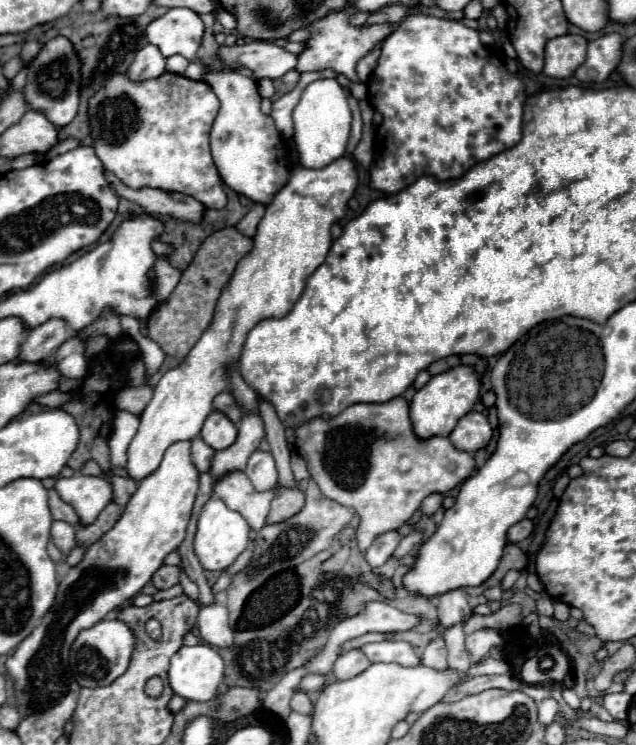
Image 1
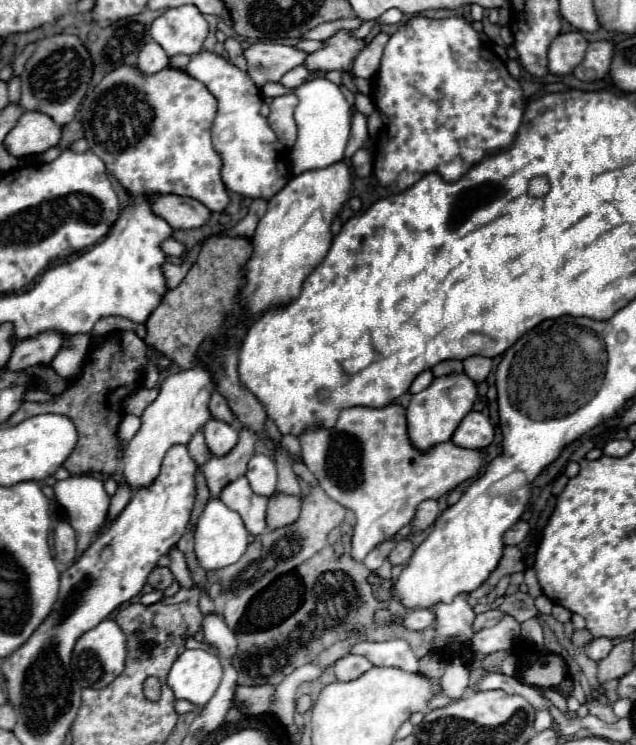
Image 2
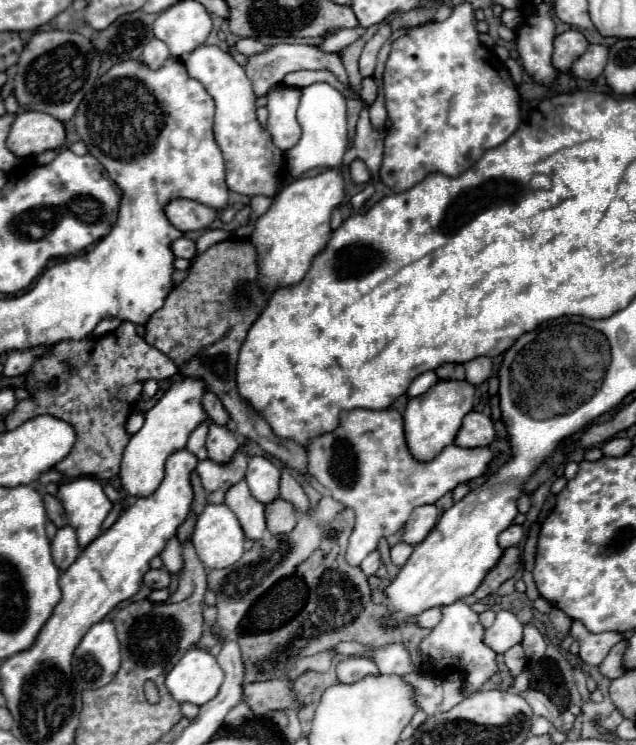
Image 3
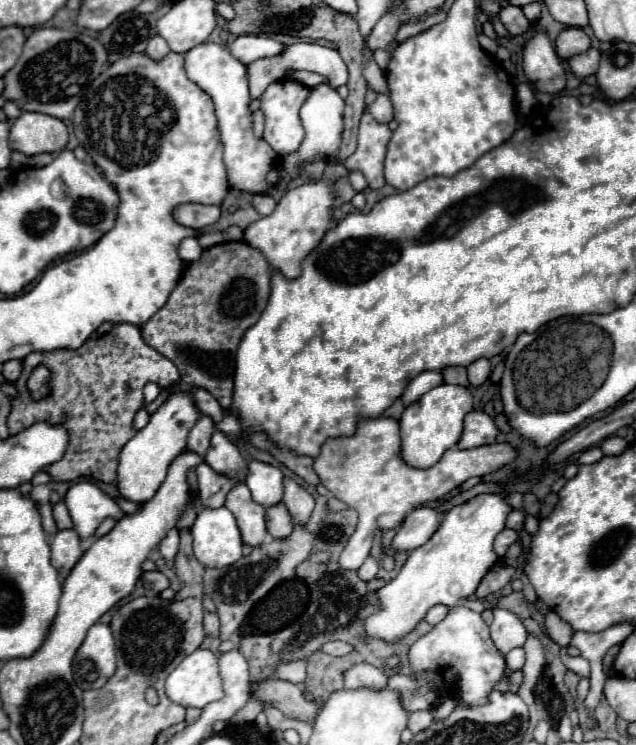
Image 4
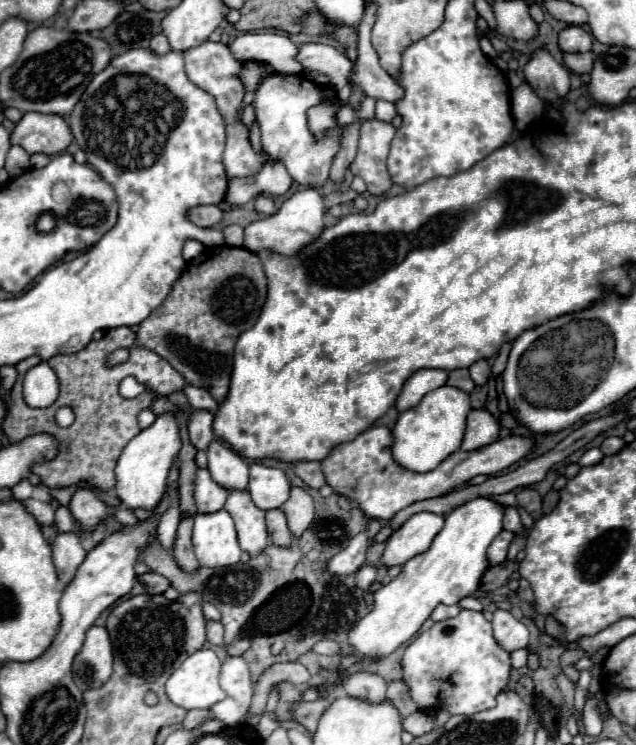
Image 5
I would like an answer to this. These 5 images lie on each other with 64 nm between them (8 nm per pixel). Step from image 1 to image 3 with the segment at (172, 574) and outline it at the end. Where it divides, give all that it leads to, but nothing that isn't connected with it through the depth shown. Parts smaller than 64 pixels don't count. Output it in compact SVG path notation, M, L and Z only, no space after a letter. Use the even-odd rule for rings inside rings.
M148 570L144 576L144 584L152 590L168 588L170 584L170 572L168 570Z

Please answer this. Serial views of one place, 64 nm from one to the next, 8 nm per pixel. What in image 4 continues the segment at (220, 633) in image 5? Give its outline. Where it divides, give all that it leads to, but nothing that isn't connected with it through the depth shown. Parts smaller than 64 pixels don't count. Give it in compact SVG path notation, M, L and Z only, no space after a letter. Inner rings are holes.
M204 614L204 630L210 638L220 636L220 620L216 614Z

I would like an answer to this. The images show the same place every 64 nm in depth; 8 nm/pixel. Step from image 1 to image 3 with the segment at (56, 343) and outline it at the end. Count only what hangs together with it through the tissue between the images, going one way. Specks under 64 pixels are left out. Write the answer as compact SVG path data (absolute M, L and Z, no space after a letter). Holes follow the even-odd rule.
M36 346L30 350L22 350L22 352L10 352L4 362L4 376L20 376L22 372L26 372L30 368L34 358L38 358L46 352L48 352L46 346Z

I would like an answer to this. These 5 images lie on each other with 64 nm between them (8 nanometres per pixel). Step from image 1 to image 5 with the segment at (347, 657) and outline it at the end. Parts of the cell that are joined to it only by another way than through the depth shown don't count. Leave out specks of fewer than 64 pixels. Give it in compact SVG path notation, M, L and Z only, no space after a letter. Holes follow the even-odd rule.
M356 672L348 676L344 682L344 690L348 696L372 704L378 704L386 698L386 682L380 676L368 672Z

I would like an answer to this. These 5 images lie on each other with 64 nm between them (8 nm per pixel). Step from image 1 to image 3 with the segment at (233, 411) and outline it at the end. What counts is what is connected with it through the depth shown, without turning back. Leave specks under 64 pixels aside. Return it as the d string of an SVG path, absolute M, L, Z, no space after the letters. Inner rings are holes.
M204 392L204 396L202 396L202 406L204 406L204 410L206 410L206 414L208 414L208 418L210 418L212 422L216 422L216 424L220 424L220 426L224 426L224 424L228 422L228 412L224 410L224 406L222 406L222 402L218 400L216 394Z

